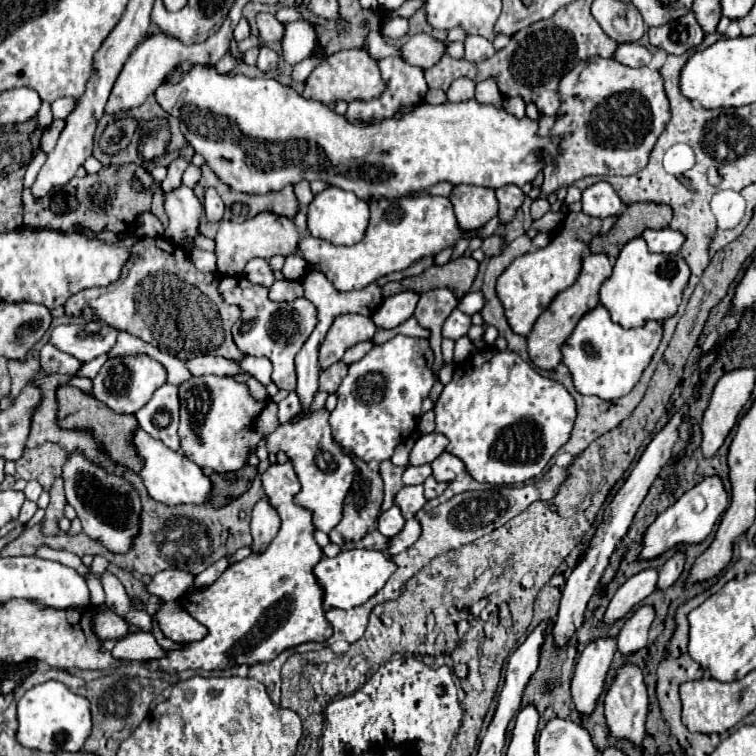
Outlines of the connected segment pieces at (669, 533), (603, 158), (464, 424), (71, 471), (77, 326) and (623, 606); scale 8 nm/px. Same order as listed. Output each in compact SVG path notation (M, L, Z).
M713 475L705 477L701 483L697 483L691 491L687 491L675 505L671 505L665 513L661 513L645 531L643 537L643 551L641 557L645 559L655 559L663 551L679 545L679 543L701 543L715 527L717 519L725 513L729 505L727 491L723 487L723 481Z
M593 57L569 71L561 83L561 107L551 135L569 135L559 145L555 165L543 169L545 181L539 197L549 197L561 187L587 175L633 175L641 171L671 119L663 77L649 67L627 67L613 57Z
M495 347L481 349L471 359L455 365L453 381L445 385L433 411L435 433L443 433L449 439L447 451L465 463L475 481L491 485L515 485L537 477L559 447L569 441L577 415L575 401L561 383L541 377L517 353Z
M81 449L67 455L61 477L67 503L77 511L83 533L93 541L99 541L111 553L127 553L141 525L141 499L137 489L125 481L125 477L111 475L101 465L89 461Z
M77 321L71 325L55 327L51 331L49 343L63 353L69 353L71 357L77 357L81 363L87 363L101 353L109 353L115 345L115 339L117 329L105 323Z
M655 567L643 569L641 573L629 577L615 593L611 599L607 613L605 613L605 623L613 623L621 619L625 613L629 613L637 603L641 603L647 595L651 595L657 589L657 575L659 571Z

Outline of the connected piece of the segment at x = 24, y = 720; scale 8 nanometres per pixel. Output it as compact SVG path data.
M47 681L29 689L17 703L17 719L19 719L17 741L23 747L45 751L45 753L81 751L83 743L91 733L89 701L81 695L75 695L59 681Z

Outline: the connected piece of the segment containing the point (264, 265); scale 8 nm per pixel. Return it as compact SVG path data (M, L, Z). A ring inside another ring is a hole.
M253 259L247 263L243 275L255 283L255 285L265 285L265 287L271 287L275 277L273 277L273 271L269 267L269 263L265 259Z

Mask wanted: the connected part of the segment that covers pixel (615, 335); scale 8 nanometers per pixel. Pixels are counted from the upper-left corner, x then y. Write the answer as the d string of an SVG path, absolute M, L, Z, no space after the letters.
M597 305L593 311L585 313L577 323L573 335L563 345L563 363L569 367L575 389L581 395L595 395L603 401L613 401L627 395L641 379L663 337L663 327L659 321L649 321L637 329L623 329L613 323L609 311Z

